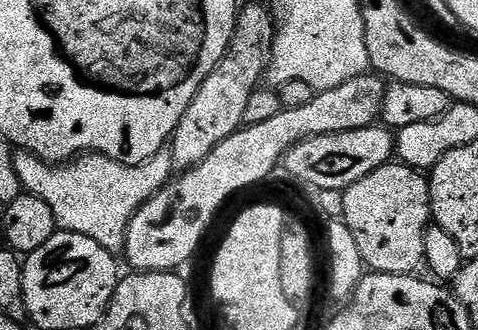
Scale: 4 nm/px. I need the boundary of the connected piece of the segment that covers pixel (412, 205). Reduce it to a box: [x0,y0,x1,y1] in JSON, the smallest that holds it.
[342,162,433,276]

